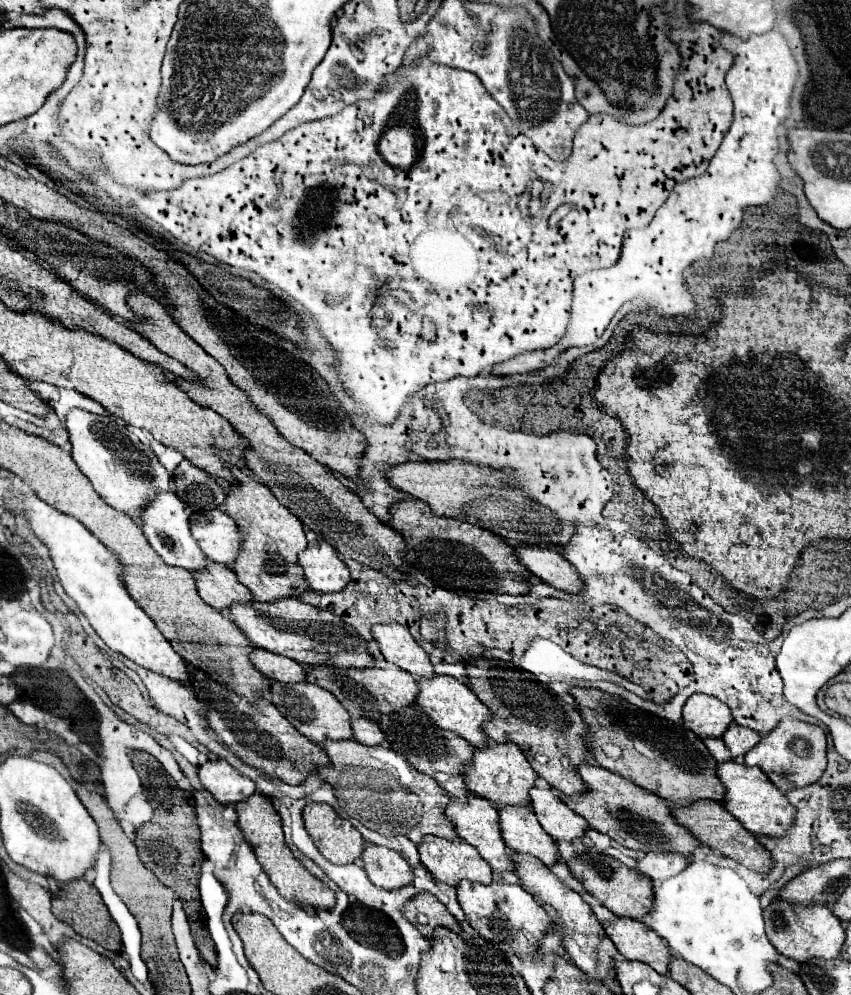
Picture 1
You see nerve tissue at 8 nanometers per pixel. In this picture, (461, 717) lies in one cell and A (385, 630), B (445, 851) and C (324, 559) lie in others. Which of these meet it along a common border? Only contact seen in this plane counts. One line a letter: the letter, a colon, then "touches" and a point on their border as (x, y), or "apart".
A: touches (426, 677)
B: apart
C: apart

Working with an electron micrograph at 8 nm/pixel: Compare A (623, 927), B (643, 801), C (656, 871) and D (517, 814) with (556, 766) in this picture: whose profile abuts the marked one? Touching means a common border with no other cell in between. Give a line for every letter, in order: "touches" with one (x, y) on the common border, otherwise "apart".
A: apart
B: touches (581, 780)
C: apart
D: apart

